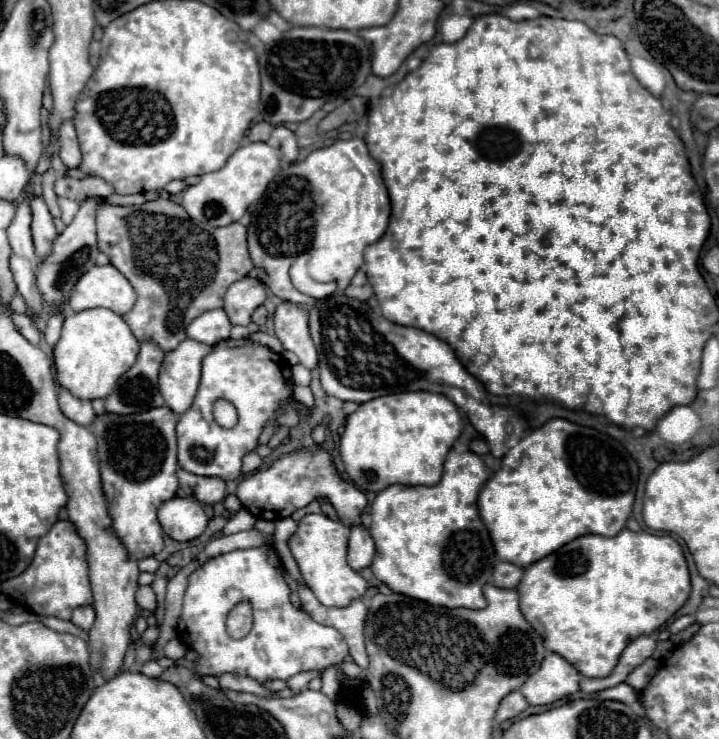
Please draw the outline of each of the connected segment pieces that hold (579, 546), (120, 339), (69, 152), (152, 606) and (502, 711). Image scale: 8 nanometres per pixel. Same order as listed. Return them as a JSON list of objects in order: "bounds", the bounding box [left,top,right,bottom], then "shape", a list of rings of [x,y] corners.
[{"bounds":[519,529,691,677],"shape":[[[621,529],[615,537],[583,535],[545,559],[525,567],[519,583],[521,613],[543,637],[545,647],[569,661],[585,677],[607,677],[629,641],[651,635],[673,617],[691,591],[689,569],[681,545],[671,535]]]},{"bounds":[53,309,139,399],"shape":[[[87,309],[71,313],[63,321],[61,339],[53,347],[57,381],[63,389],[79,399],[105,399],[119,377],[131,369],[139,353],[139,341],[121,315],[111,309]]]},{"bounds":[59,121,81,167],"shape":[[[63,121],[59,127],[59,157],[67,167],[79,167],[81,149],[71,121]]]},{"bounds":[135,585,157,611],"shape":[[[149,585],[147,587],[139,587],[135,599],[137,599],[137,605],[141,609],[145,609],[145,611],[155,611],[157,609],[157,599],[155,599],[155,593],[153,593],[153,589]]]},{"bounds":[495,691,529,723],"shape":[[[511,691],[511,693],[501,701],[495,721],[497,721],[497,723],[503,723],[503,721],[507,721],[507,719],[513,719],[513,717],[517,717],[519,713],[523,713],[527,707],[529,707],[527,699],[525,699],[519,691]]]}]

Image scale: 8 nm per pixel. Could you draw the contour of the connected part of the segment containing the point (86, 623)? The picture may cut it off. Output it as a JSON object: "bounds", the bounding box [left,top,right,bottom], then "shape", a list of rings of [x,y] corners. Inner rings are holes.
{"bounds":[71,605,95,631],"shape":[[[87,605],[87,607],[75,609],[71,621],[73,621],[75,627],[79,627],[79,629],[83,629],[83,631],[89,631],[91,625],[93,625],[93,621],[95,621],[95,611],[93,611],[93,607]]]}

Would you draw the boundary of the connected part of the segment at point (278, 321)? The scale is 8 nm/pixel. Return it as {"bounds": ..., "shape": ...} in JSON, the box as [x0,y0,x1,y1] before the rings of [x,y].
{"bounds":[273,301,317,369],"shape":[[[283,301],[273,313],[273,327],[283,347],[295,353],[301,365],[307,369],[313,369],[317,365],[317,349],[309,335],[309,315],[305,309]]]}

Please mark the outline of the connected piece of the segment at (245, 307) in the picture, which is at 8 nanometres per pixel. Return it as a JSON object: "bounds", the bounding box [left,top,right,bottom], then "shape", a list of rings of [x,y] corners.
{"bounds":[225,279,265,325],"shape":[[[239,279],[225,293],[225,313],[229,315],[233,325],[249,325],[251,313],[263,305],[265,301],[265,285],[259,279]]]}

